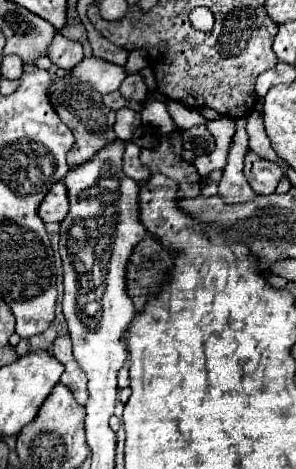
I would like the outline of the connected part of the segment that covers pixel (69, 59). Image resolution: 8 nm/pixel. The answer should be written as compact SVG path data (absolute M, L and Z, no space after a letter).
M58 33L54 37L54 41L50 43L48 55L50 55L50 61L62 69L72 69L74 65L78 65L84 59L82 45L78 41L64 37L62 33Z

